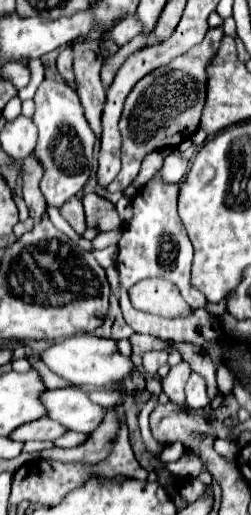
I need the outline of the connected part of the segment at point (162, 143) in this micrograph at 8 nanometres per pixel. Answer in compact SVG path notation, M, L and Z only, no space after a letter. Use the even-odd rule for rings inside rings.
M212 28L208 30L206 38L184 52L182 56L174 58L166 66L156 68L154 72L146 74L134 90L126 98L126 106L120 118L120 132L122 132L122 170L120 174L112 180L108 186L110 192L124 190L138 174L140 164L146 154L158 150L158 148L168 148L168 146L178 146L186 138L190 138L198 126L200 126L200 114L206 102L206 82L208 82L208 64L214 58L216 50L220 48L220 42L224 38L222 28Z

